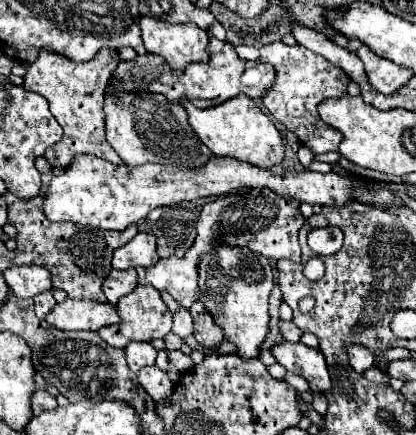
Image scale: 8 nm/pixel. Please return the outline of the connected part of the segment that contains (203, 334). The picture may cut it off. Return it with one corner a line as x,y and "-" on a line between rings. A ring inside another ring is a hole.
194,302
190,308
190,314
194,318
194,338
206,346
206,348
214,348
222,342
224,334
222,330
214,324
212,316
208,314
208,310
204,308
202,302

